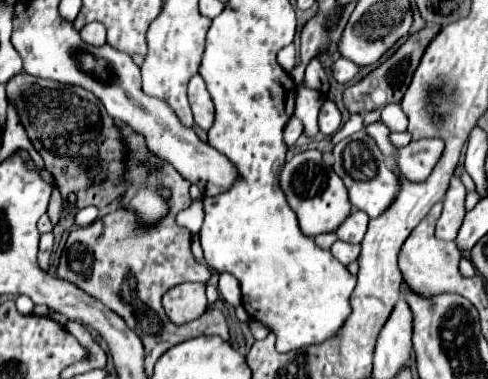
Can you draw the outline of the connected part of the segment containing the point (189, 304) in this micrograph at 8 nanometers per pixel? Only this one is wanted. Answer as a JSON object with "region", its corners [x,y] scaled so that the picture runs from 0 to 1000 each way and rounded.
{"region":[[[371,747],[350,757],[334,778],[334,815],[363,858],[408,842],[424,815],[420,747]]]}

